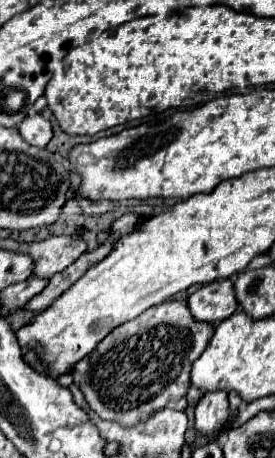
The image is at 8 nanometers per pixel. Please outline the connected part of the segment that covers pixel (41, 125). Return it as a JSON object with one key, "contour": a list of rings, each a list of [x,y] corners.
{"contour":[[[35,114],[35,116],[27,116],[21,126],[19,132],[23,136],[25,142],[29,142],[31,146],[41,146],[45,148],[47,142],[51,140],[51,122],[47,118],[43,118],[43,114]]]}

